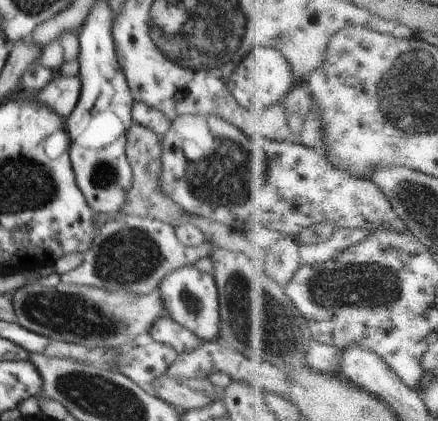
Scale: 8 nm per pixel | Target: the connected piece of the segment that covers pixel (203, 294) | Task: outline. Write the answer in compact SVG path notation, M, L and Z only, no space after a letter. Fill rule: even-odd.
M193 264L183 266L169 272L158 288L161 292L163 306L172 320L203 341L219 339L219 294L211 274L197 270Z

